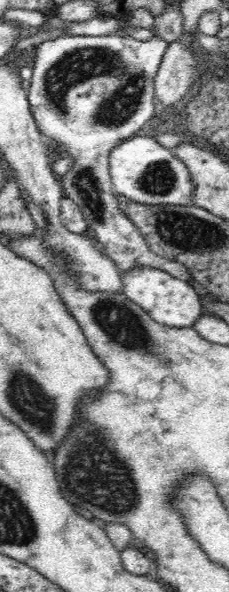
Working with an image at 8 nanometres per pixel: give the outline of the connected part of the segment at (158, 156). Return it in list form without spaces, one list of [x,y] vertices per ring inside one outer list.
[[[133,136],[120,142],[109,155],[109,175],[111,185],[116,193],[123,195],[132,202],[152,206],[193,206],[194,181],[188,167],[175,157],[174,149],[163,146],[160,140],[149,136]]]

